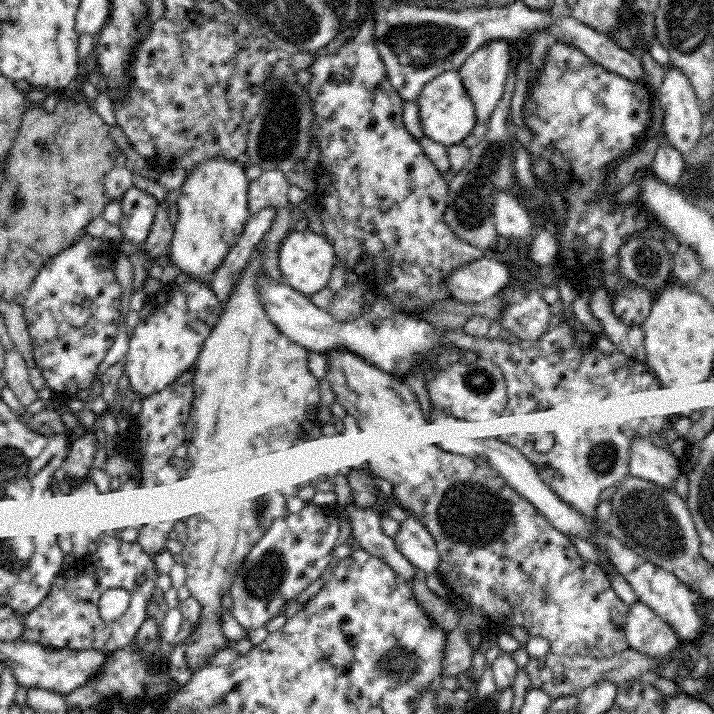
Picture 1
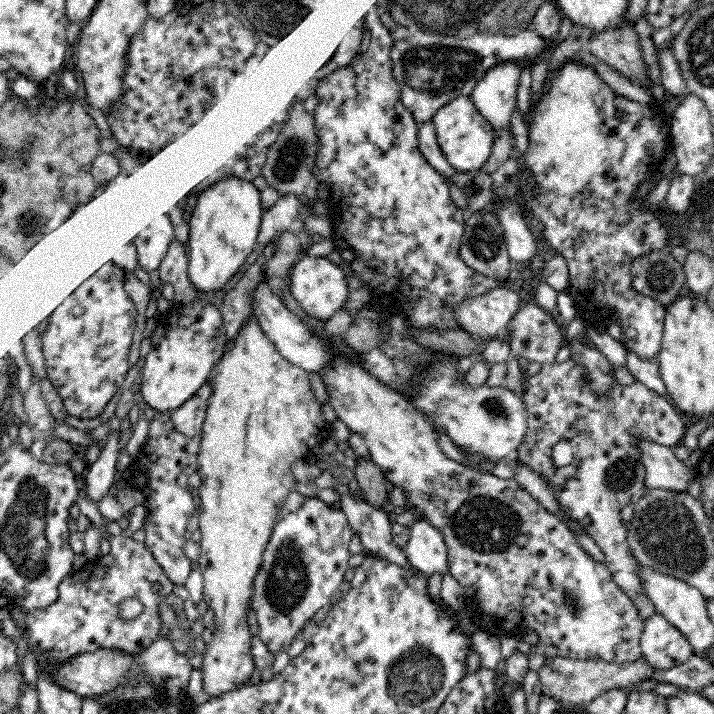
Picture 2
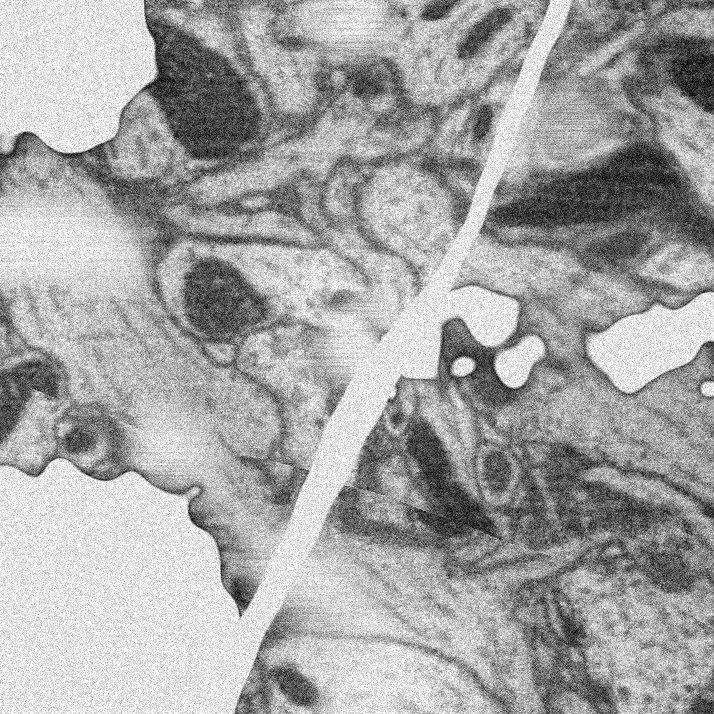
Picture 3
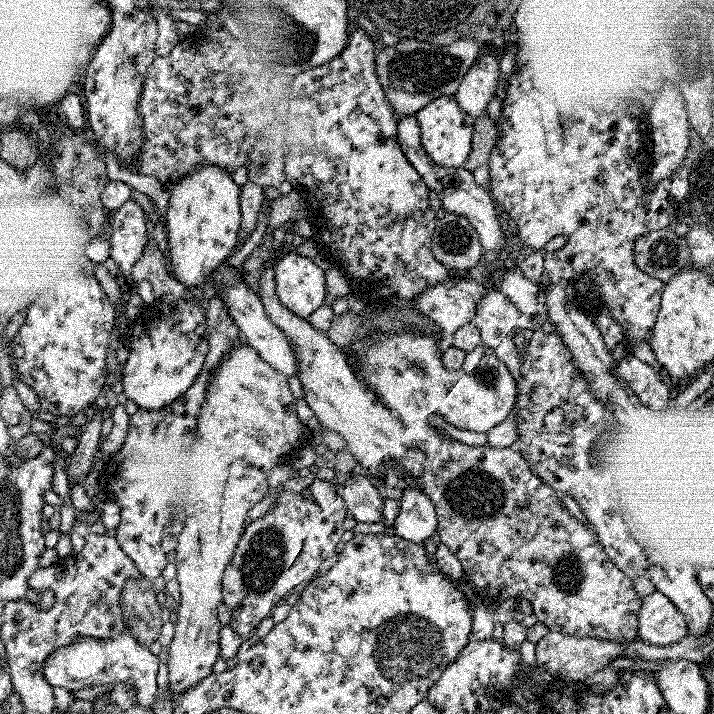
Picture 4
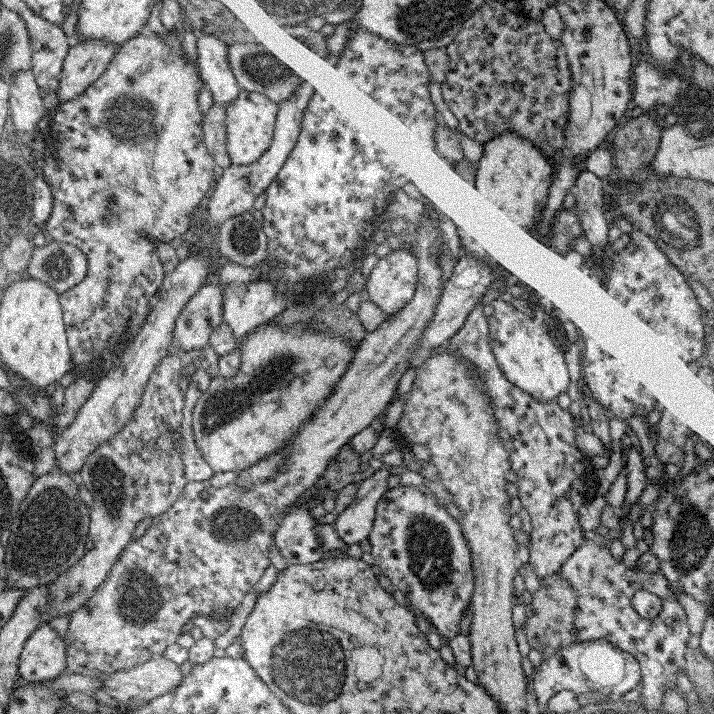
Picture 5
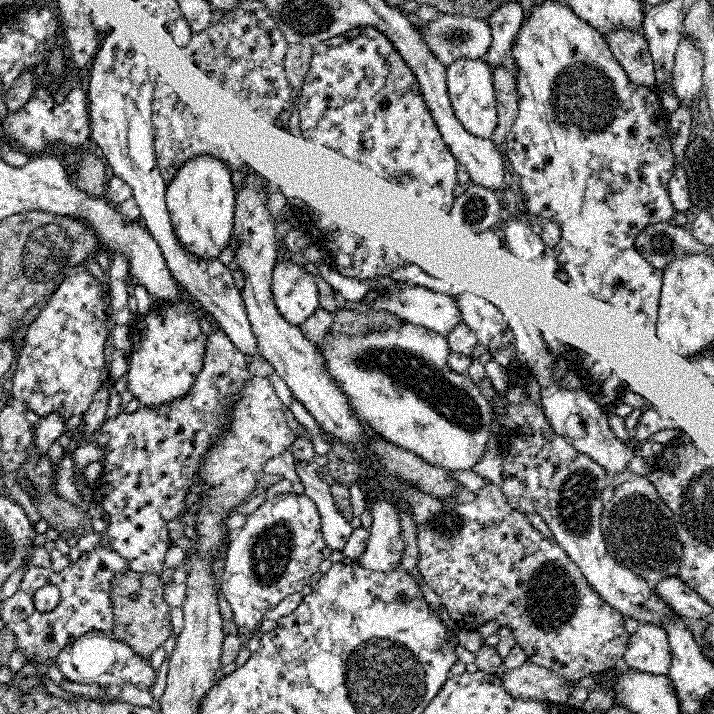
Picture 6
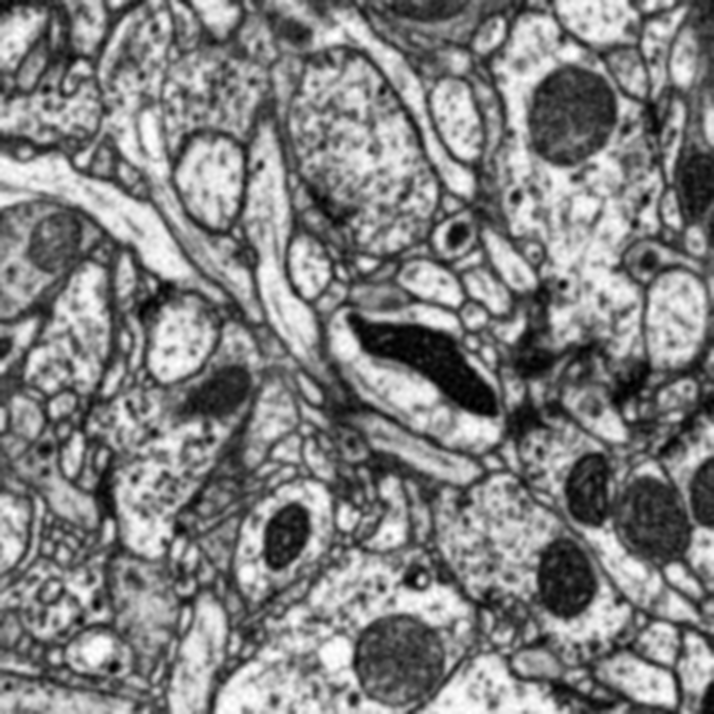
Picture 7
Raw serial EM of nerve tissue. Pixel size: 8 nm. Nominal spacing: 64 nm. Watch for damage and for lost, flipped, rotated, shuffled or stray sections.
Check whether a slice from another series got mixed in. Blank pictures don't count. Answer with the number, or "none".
3

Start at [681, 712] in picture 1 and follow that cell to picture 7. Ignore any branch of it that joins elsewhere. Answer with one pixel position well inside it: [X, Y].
[634, 679]

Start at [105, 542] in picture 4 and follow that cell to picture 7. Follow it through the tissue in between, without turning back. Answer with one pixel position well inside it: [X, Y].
[85, 602]

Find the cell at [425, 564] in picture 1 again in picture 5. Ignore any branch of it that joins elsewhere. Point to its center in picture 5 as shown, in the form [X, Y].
[295, 541]

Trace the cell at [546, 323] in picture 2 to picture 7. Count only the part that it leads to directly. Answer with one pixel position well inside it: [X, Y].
[481, 285]

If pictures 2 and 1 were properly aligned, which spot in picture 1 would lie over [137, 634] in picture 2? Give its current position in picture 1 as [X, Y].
[120, 627]

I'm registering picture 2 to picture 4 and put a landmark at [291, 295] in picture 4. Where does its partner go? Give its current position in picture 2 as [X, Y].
[309, 293]

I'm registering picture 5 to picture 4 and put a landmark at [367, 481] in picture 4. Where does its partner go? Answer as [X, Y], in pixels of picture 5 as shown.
[343, 506]

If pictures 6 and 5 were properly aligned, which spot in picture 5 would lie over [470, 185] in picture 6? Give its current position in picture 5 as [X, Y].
[251, 215]

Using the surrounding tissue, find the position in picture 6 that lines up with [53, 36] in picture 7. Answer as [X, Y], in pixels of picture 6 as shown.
[45, 48]

